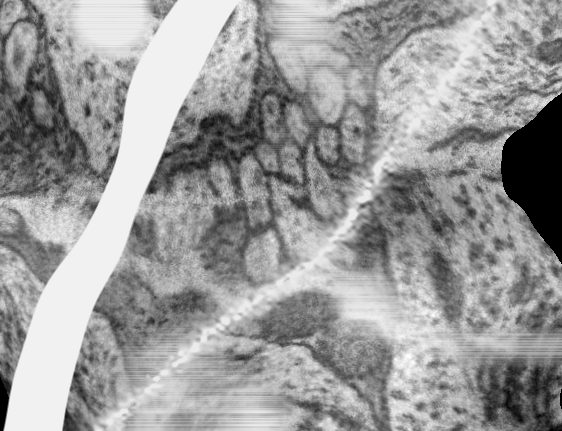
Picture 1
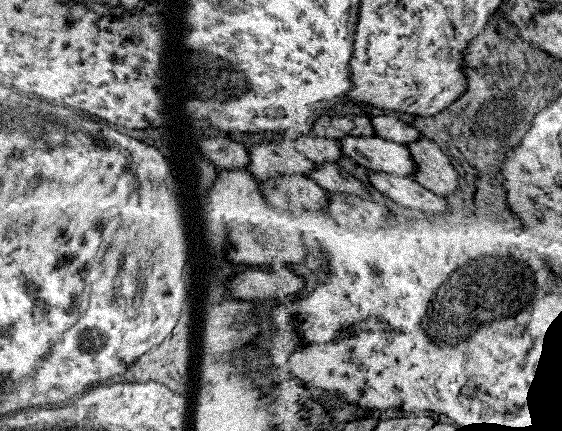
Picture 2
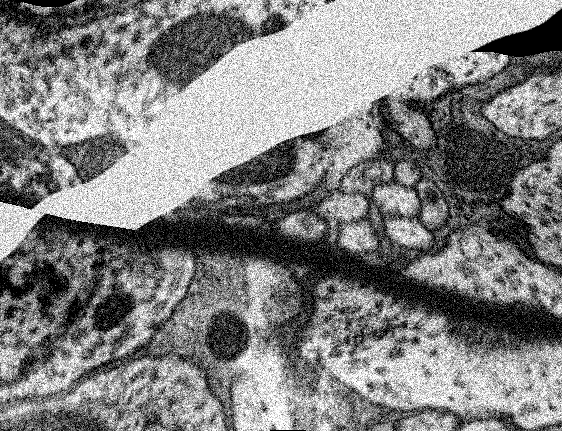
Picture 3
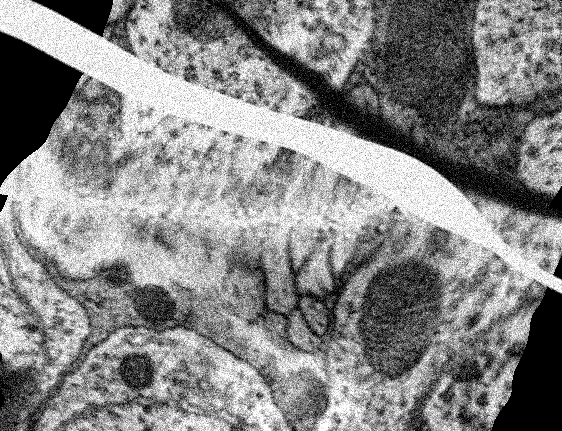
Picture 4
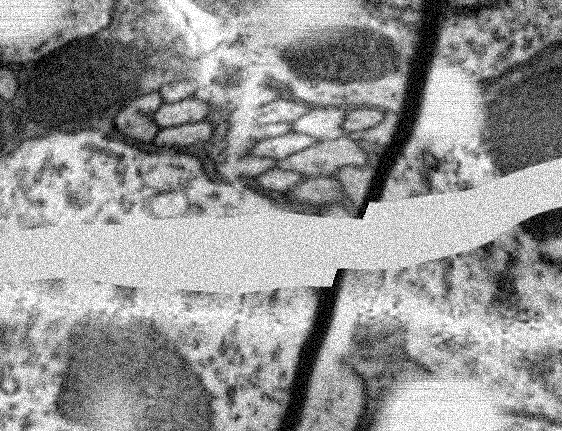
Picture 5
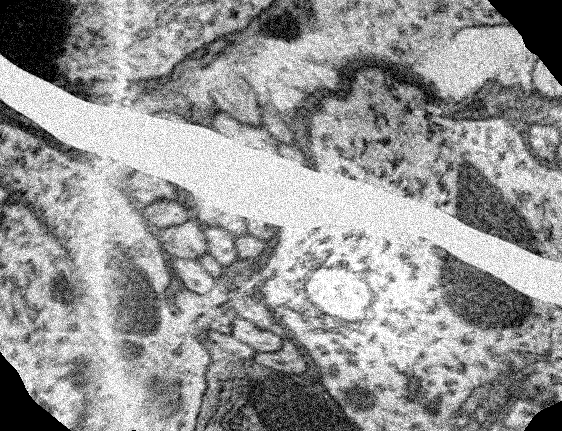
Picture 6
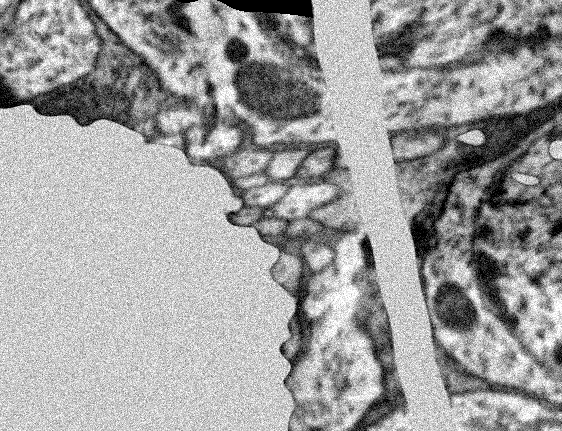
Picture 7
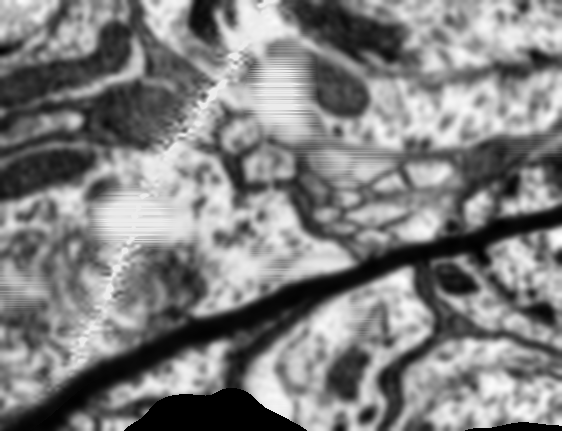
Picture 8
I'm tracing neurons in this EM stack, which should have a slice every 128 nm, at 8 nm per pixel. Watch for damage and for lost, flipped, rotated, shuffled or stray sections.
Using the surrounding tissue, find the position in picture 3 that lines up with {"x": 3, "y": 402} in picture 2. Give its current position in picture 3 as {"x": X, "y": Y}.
{"x": 2, "y": 389}

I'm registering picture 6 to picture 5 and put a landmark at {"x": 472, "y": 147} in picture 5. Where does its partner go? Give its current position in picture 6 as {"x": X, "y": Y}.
{"x": 90, "y": 57}

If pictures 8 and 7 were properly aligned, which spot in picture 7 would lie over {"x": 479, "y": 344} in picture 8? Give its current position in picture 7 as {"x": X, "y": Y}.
{"x": 502, "y": 405}

